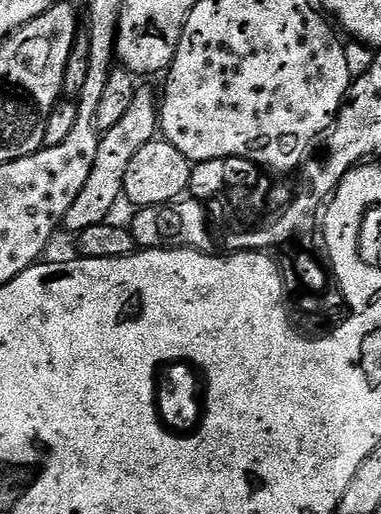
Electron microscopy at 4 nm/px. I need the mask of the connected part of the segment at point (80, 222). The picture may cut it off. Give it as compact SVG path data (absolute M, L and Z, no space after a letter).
M140 85L137 94L134 95L133 103L129 105L128 112L121 117L121 122L113 126L113 130L102 133L97 146L97 158L93 161L93 170L81 186L81 194L69 206L69 214L65 214L63 228L78 234L89 230L89 226L108 223L112 219L111 211L118 206L119 200L124 199L123 187L125 186L125 174L129 171L129 162L137 155L137 150L145 146L150 140L156 139L160 131L159 126L159 105L160 101L157 92L146 86Z

